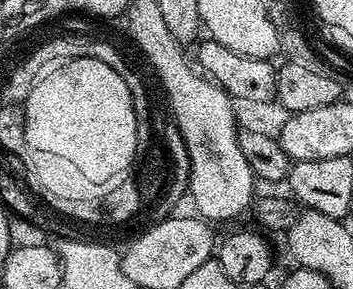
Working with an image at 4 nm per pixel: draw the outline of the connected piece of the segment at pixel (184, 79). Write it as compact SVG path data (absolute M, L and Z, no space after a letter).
M184 52L170 58L147 58L146 62L160 77L172 105L172 114L176 117L176 126L180 129L179 141L188 159L187 193L190 202L192 198L196 205L195 213L212 224L228 222L247 210L249 213L254 202L252 193L258 182L240 147L240 134L236 130L237 107L233 99L201 73Z

